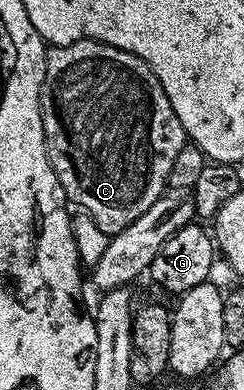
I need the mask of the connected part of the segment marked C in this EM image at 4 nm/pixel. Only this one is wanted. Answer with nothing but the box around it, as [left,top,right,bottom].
[40,40,188,236]

